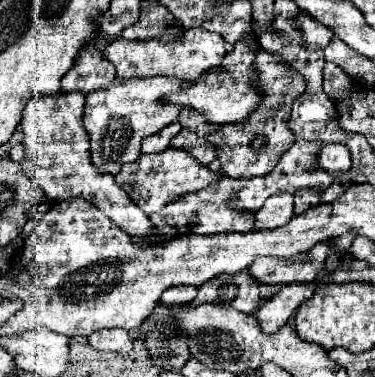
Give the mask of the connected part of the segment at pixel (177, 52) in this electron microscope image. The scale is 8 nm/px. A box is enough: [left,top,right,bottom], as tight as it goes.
[103,29,225,81]

